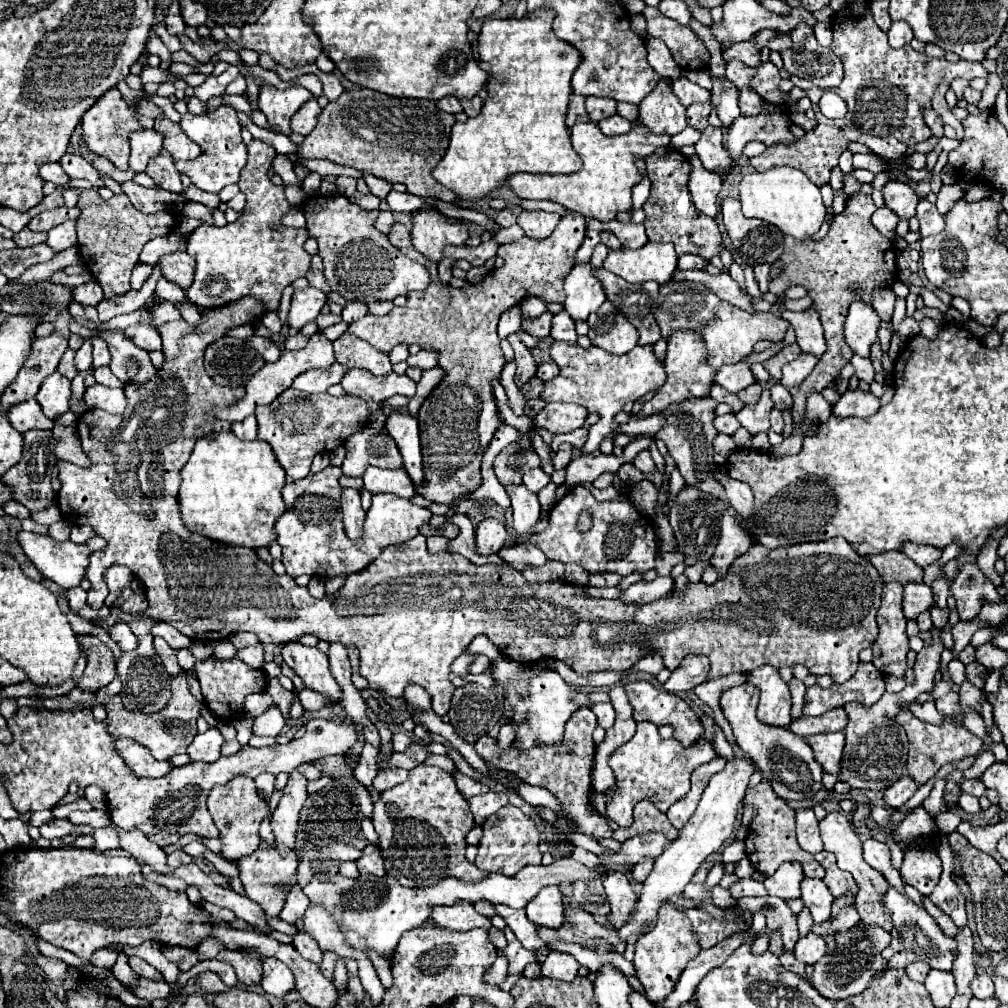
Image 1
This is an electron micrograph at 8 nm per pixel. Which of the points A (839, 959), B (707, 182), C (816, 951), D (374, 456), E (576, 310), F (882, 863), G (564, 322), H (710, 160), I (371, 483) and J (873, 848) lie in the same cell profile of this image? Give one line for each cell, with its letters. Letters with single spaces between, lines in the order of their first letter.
A
B
C
D
E
F J
G
H
I

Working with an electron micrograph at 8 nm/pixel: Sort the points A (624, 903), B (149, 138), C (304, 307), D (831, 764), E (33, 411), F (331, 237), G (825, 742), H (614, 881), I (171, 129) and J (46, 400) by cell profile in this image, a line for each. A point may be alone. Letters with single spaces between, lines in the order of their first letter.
A H
B
C
D G
E
F
I
J

